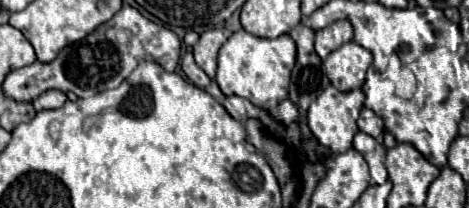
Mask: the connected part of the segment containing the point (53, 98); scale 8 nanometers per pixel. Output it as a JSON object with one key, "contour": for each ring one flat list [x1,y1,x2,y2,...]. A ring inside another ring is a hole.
{"contour":[[48,90,44,94,40,94,32,104,36,108,36,112,40,110,54,110,58,106,62,106,66,102,66,94,64,92,58,92,58,90]]}

